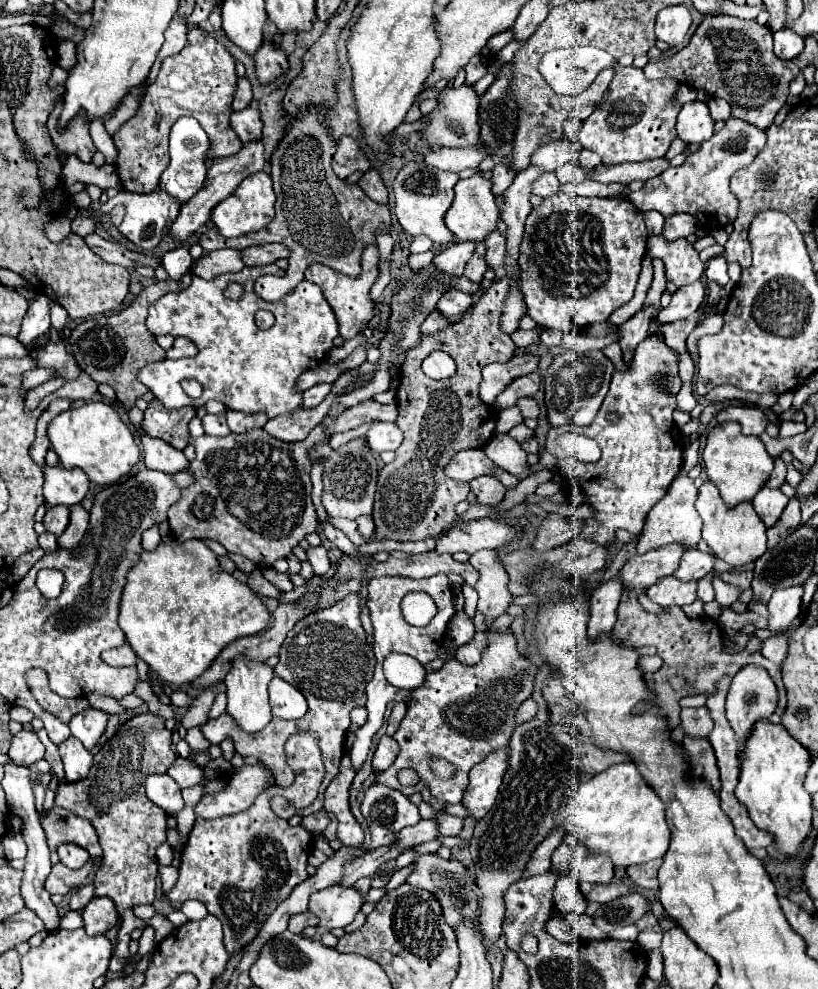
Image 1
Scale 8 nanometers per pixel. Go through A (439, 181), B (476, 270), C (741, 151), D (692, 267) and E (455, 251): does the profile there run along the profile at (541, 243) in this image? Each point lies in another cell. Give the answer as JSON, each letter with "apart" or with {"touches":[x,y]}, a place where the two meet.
{"A":"apart","B":"apart","C":{"touches":[634,205]},"D":{"touches":[646,245]},"E":"apart"}

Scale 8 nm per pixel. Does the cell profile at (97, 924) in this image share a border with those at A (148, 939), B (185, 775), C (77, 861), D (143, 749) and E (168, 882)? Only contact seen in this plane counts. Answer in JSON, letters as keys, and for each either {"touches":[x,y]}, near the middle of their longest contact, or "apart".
{"A":"apart","B":"apart","C":"apart","D":{"touches":[115,907]},"E":"apart"}

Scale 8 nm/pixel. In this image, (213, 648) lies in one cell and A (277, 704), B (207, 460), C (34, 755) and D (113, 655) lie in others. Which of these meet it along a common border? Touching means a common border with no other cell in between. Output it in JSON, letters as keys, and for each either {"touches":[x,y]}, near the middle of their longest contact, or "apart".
{"A":"apart","B":{"touches":[185,540]},"C":"apart","D":{"touches":[133,649]}}

